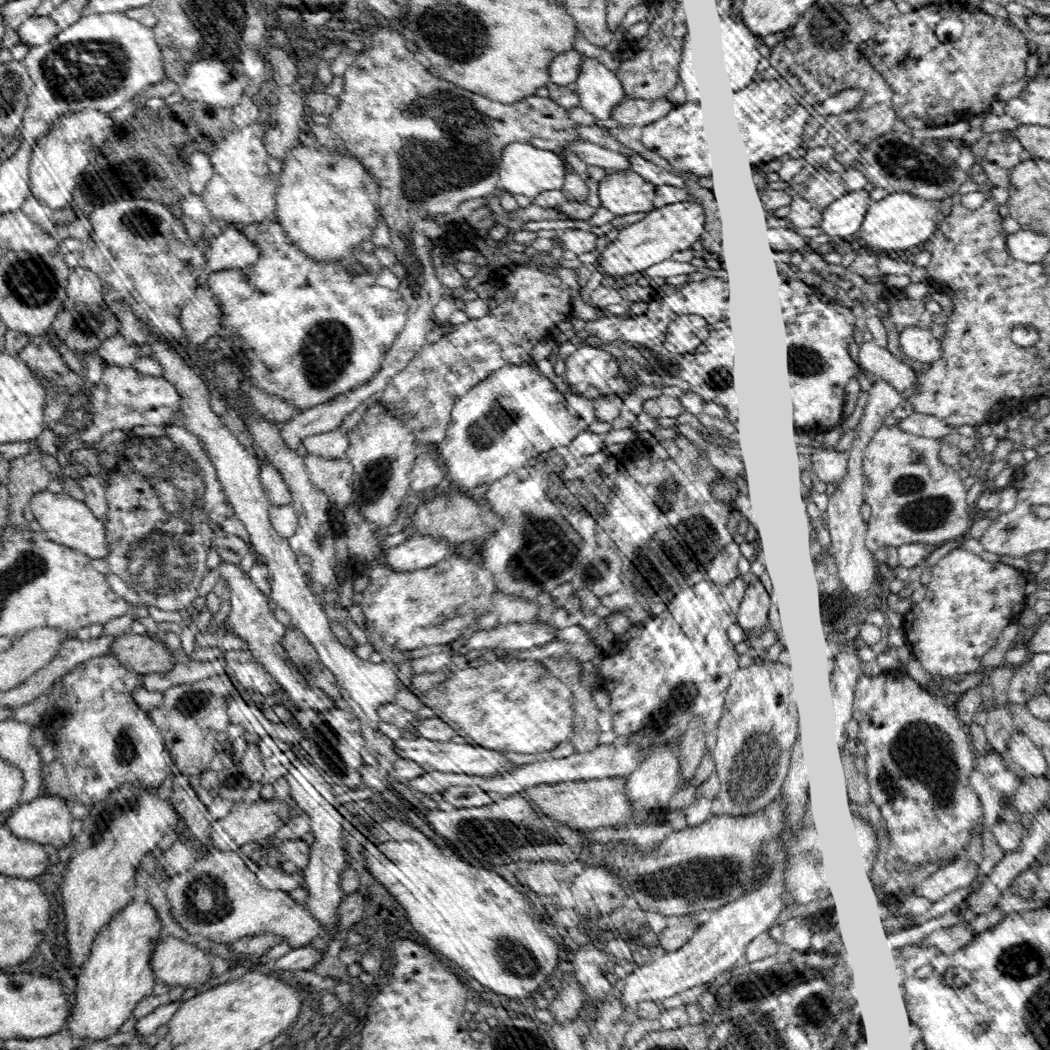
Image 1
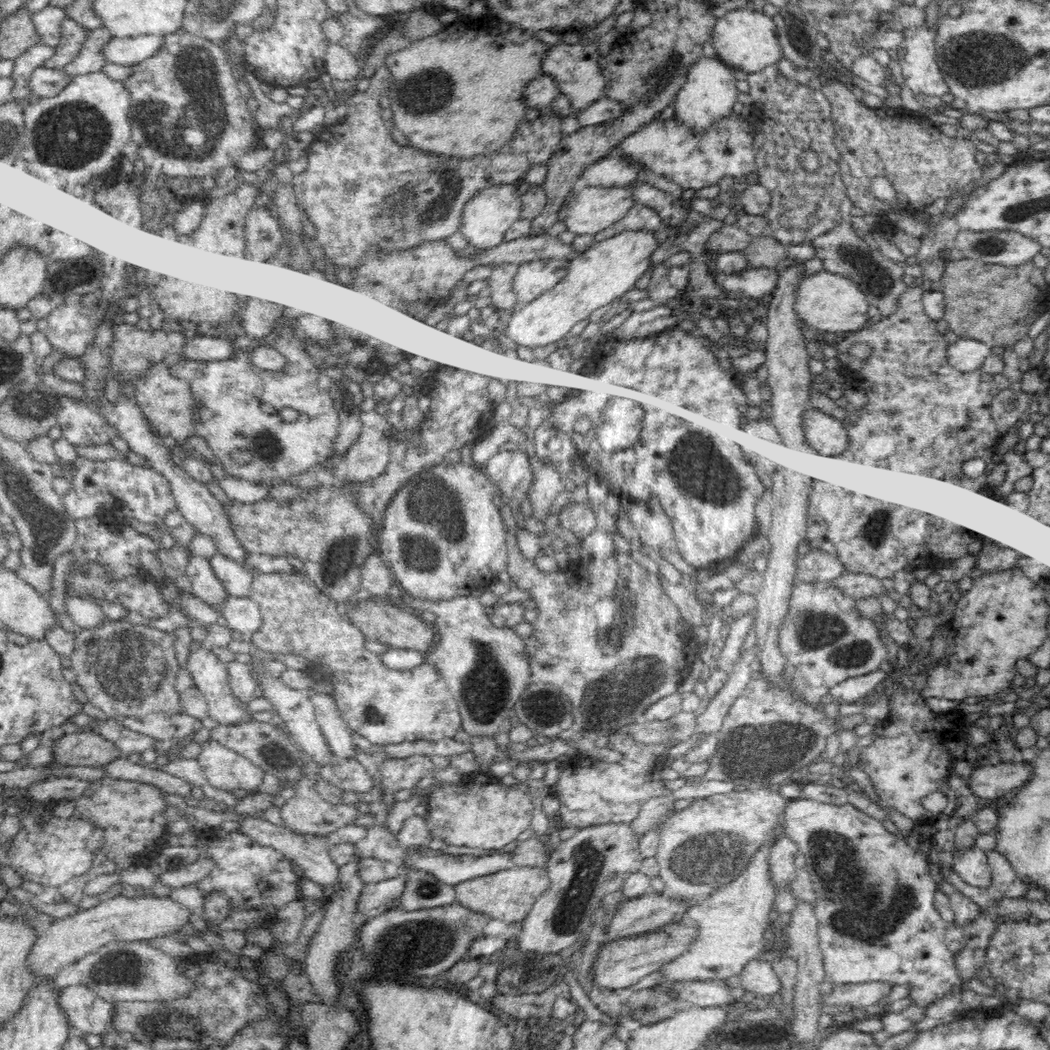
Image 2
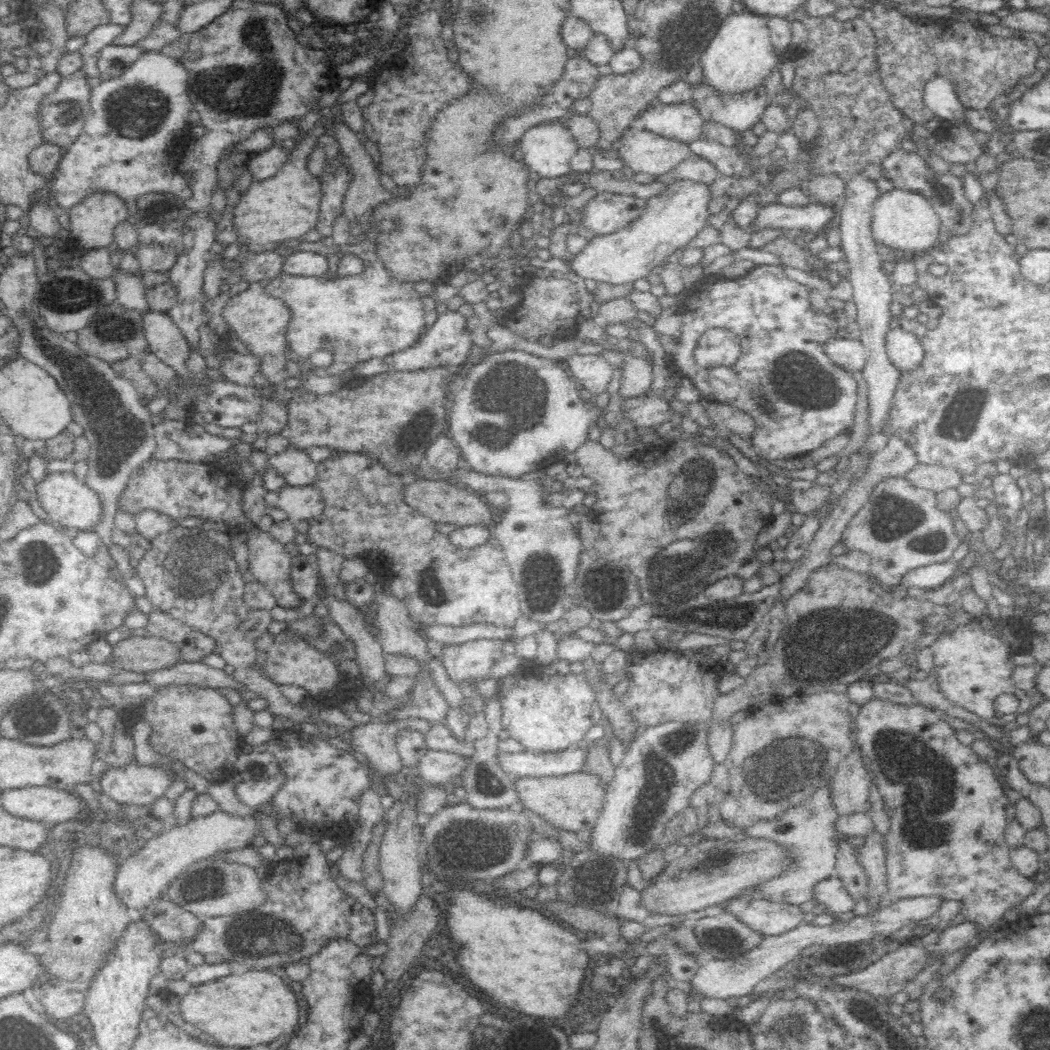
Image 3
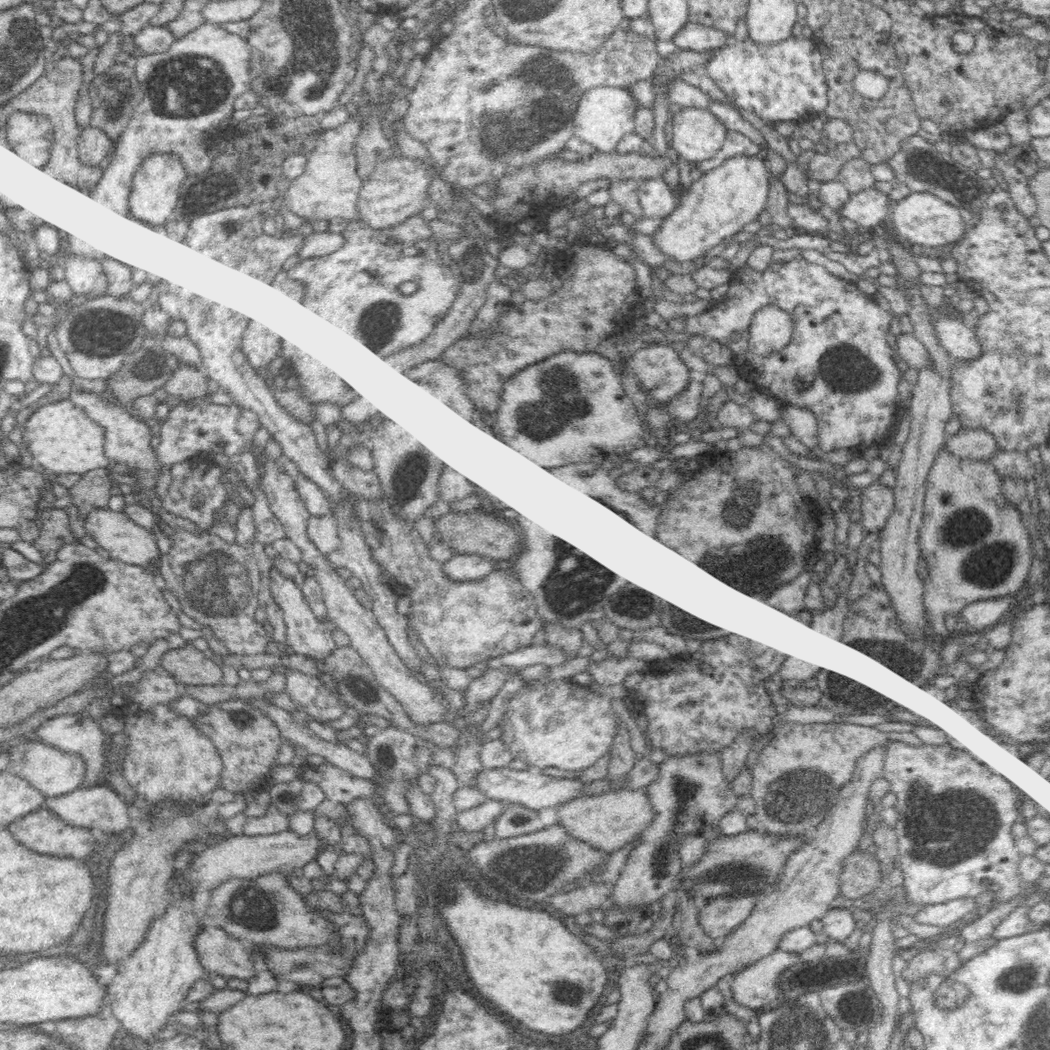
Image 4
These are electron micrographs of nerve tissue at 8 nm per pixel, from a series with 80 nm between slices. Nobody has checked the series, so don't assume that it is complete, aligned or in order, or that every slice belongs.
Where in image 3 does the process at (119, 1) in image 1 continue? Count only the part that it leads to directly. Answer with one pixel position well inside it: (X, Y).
(194, 18)

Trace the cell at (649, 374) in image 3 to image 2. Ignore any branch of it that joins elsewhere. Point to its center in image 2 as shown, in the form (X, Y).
(546, 483)

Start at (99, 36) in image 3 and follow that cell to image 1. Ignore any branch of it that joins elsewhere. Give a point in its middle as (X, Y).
(15, 12)

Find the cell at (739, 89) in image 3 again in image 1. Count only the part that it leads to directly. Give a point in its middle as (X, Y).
(732, 60)

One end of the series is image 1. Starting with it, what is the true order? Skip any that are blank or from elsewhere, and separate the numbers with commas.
1, 4, 2, 3

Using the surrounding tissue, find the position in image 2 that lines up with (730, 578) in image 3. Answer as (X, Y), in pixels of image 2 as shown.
(665, 696)

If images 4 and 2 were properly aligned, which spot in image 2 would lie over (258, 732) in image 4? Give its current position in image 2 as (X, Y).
(155, 804)

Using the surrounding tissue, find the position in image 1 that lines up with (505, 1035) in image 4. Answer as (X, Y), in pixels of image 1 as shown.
(460, 990)

